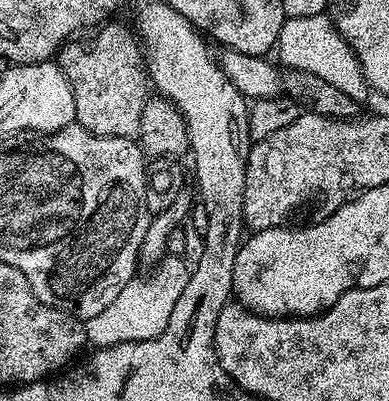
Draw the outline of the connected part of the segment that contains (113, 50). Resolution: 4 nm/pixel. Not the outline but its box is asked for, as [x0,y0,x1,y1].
[56,21,148,139]

